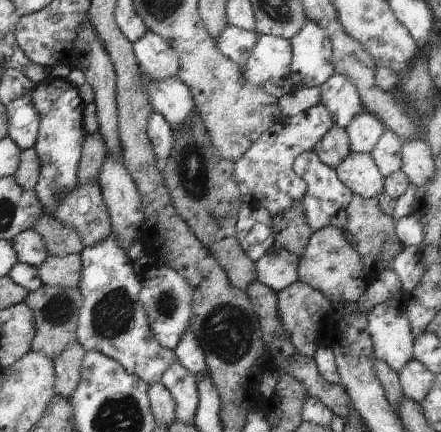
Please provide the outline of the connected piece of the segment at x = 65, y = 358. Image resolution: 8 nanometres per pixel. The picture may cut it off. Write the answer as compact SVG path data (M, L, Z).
M75 343L71 345L54 361L55 393L57 396L67 398L73 395L74 389L79 385L82 361L86 351Z

